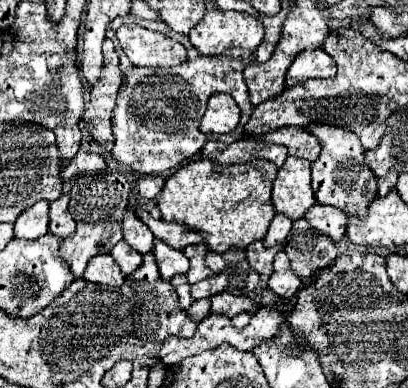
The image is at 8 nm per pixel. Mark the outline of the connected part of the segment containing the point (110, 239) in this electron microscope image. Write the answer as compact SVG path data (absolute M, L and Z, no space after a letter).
M122 174L78 176L70 190L70 214L76 222L76 234L60 244L60 256L70 264L74 278L82 278L84 268L94 254L110 252L122 240L122 216L128 206L130 182Z

